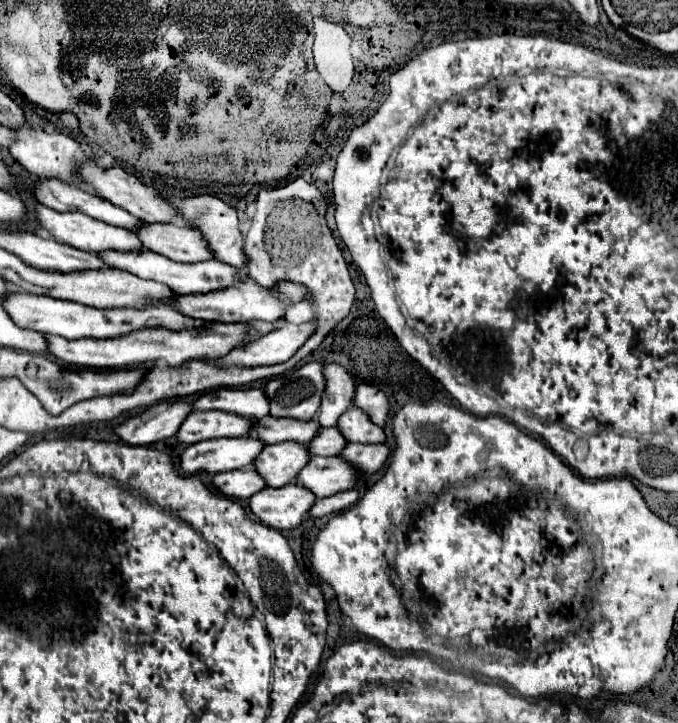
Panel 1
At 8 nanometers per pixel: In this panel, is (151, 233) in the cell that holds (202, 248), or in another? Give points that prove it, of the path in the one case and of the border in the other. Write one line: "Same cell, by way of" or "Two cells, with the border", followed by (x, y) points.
Same cell, by way of (174, 244)

